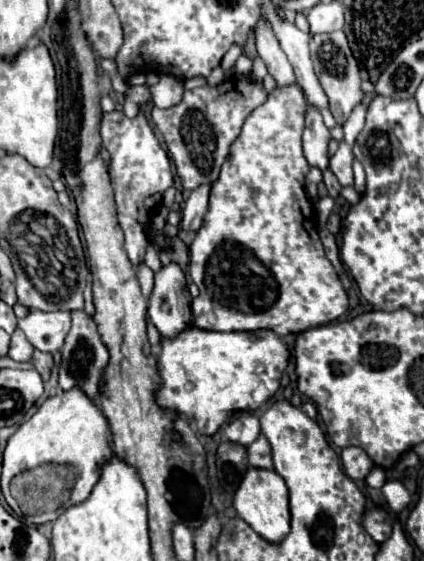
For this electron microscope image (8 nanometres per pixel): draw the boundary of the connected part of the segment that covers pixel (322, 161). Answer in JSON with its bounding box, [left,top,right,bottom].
[303,107,331,171]

